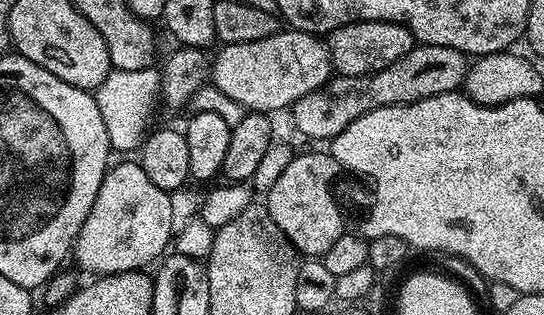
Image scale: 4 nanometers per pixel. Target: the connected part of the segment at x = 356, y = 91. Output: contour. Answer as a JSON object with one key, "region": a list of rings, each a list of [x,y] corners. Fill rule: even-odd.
{"region":[[[416,43],[409,53],[403,53],[397,61],[390,63],[390,67],[382,71],[367,73],[364,77],[336,75],[325,88],[310,91],[310,95],[302,95],[302,99],[293,101],[290,106],[292,121],[302,136],[309,137],[312,141],[328,143],[333,137],[346,131],[346,127],[350,127],[354,119],[378,107],[405,105],[418,99],[457,92],[465,84],[469,66],[469,58],[454,51],[454,47]]]}

